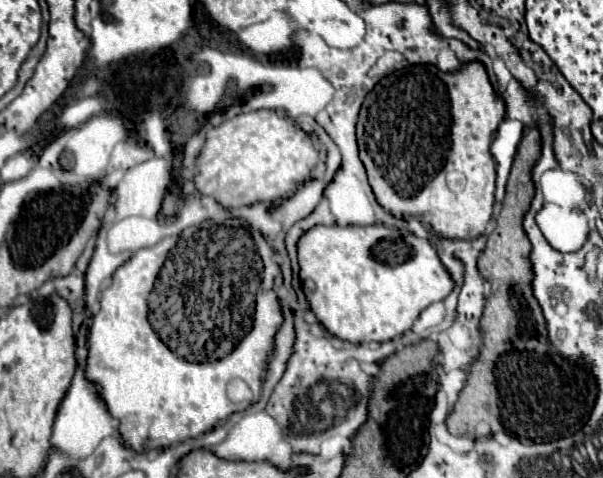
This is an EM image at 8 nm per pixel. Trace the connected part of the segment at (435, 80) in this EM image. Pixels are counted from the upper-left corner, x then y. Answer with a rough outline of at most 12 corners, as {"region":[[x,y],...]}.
{"region":[[481,61],[409,65],[365,97],[377,201],[485,231],[507,105]]}

